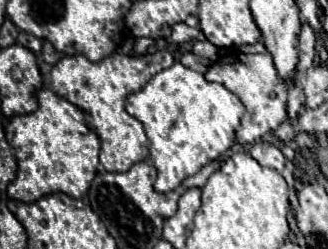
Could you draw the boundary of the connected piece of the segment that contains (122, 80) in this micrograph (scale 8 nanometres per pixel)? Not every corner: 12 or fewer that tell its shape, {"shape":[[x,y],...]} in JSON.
{"shape":[[137,56],[61,58],[43,86],[75,104],[107,172],[147,160],[125,98],[149,82]]}

